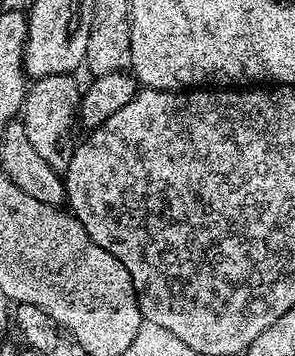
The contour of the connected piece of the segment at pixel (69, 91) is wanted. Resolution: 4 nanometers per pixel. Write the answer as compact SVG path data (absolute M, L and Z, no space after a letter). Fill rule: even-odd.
M72 74L42 76L29 85L28 95L24 98L22 121L26 137L34 152L38 152L38 156L42 156L42 160L58 172L67 170L74 149L72 125L75 127L78 122L82 93L81 83L76 83L74 79Z

